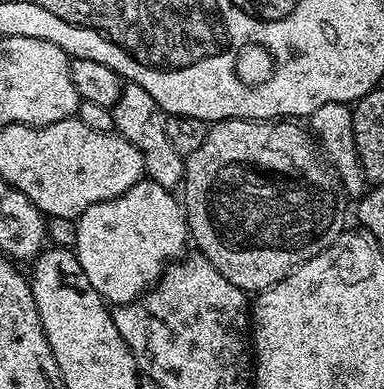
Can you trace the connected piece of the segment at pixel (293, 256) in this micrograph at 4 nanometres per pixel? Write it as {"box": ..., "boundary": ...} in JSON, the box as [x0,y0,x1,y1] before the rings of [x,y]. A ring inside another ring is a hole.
{"box":[182,119,346,293],"boundary":[[[222,119],[209,126],[206,141],[184,160],[182,206],[191,242],[226,281],[246,293],[270,289],[295,267],[322,253],[346,229],[346,196],[340,178],[326,162],[311,130],[296,123],[299,122]]]}

